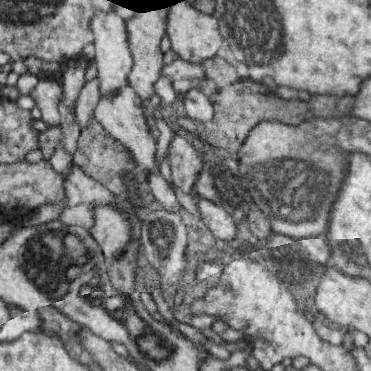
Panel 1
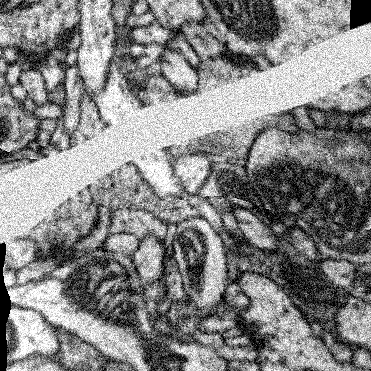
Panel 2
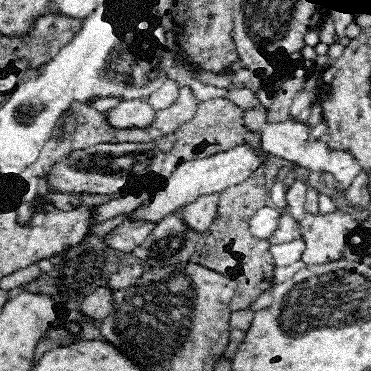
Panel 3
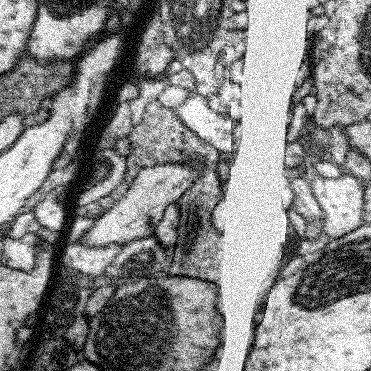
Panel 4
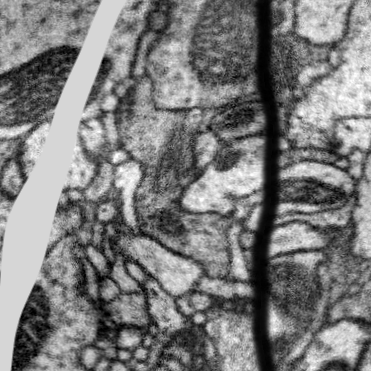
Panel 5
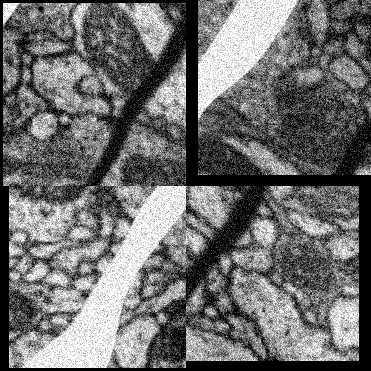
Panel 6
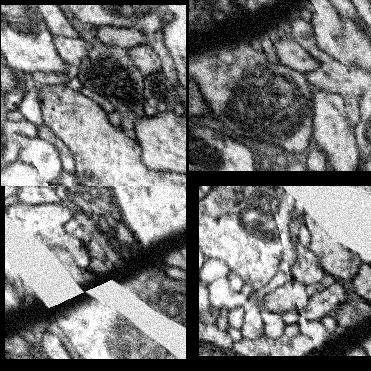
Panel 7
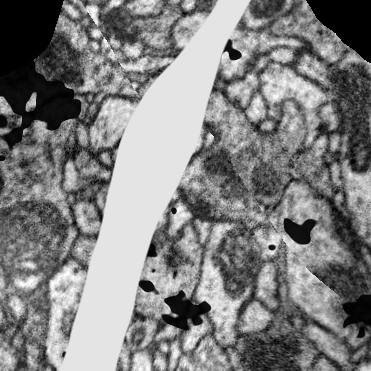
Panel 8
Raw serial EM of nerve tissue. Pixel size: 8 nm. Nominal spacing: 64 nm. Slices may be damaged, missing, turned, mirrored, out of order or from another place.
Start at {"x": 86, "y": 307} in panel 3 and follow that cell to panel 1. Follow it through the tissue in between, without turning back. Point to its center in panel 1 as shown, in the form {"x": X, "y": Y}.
{"x": 316, "y": 245}

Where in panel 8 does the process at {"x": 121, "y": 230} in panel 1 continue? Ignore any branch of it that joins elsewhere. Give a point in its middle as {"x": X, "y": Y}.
{"x": 65, "y": 291}

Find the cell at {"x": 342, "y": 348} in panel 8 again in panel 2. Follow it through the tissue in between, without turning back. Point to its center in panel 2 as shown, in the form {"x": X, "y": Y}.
{"x": 304, "y": 244}

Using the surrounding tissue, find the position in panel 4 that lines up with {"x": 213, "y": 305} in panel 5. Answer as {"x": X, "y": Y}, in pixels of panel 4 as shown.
{"x": 160, "y": 79}

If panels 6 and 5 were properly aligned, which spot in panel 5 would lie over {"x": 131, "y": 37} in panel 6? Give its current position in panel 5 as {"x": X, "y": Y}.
{"x": 17, "y": 77}

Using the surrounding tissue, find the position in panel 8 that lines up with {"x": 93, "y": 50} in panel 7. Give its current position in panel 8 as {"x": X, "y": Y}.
{"x": 272, "y": 324}

